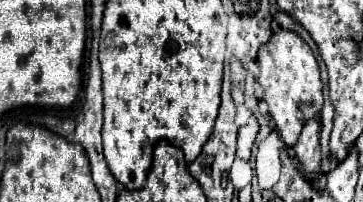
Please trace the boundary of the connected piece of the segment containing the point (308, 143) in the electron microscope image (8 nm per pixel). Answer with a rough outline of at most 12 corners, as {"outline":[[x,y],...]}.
{"outline":[[308,121],[294,145],[306,173],[318,173],[320,125]]}

